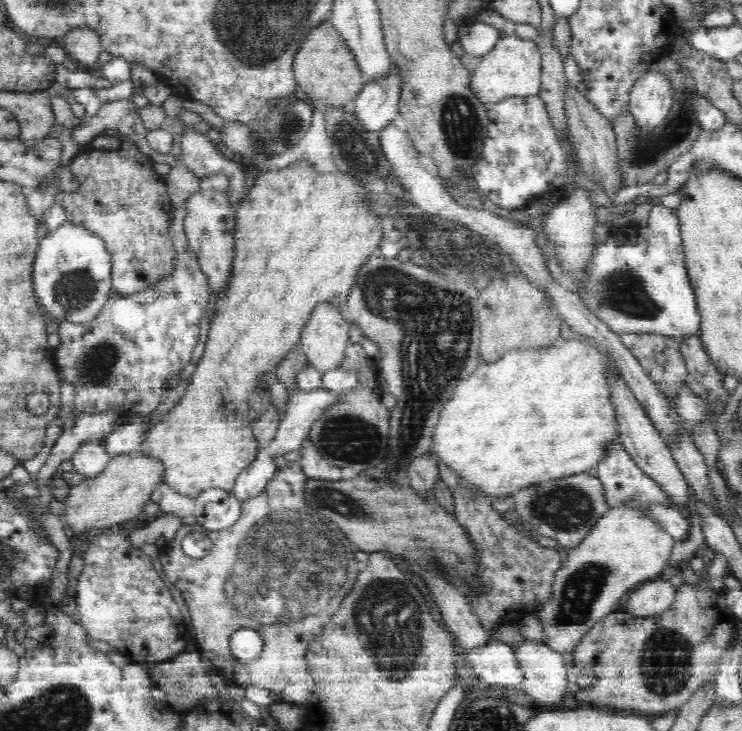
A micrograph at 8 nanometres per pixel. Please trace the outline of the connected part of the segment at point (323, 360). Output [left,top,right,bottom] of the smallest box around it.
[299,302,350,373]

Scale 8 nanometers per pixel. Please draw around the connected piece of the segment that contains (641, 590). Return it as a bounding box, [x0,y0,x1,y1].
[621,580,677,617]

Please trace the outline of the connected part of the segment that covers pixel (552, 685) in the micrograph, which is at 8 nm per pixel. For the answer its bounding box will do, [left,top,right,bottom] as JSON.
[513,638,568,708]

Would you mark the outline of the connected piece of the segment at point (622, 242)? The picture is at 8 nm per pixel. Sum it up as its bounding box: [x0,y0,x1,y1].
[579,204,700,339]

